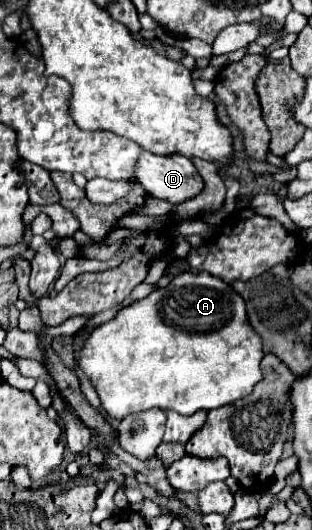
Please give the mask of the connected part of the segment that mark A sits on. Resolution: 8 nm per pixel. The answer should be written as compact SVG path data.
M182 272L168 288L154 290L144 300L120 310L114 320L98 326L80 350L80 368L92 380L102 408L112 418L122 420L132 412L150 408L192 416L198 410L208 412L246 398L264 378L260 370L262 358L262 340L248 322L244 298L208 272Z

